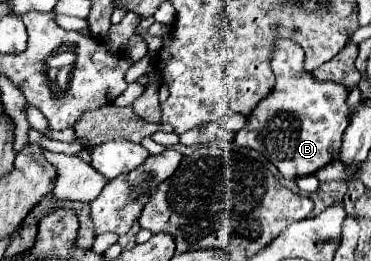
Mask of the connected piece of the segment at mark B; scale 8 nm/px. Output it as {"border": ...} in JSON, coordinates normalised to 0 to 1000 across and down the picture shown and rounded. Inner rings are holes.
{"border":[[[779,153],[747,161],[736,284],[747,299],[736,345],[666,444],[633,552],[704,582],[774,690],[801,690],[919,605],[919,529],[951,429],[935,398],[941,345],[925,314],[871,314],[827,276],[822,199]]]}

